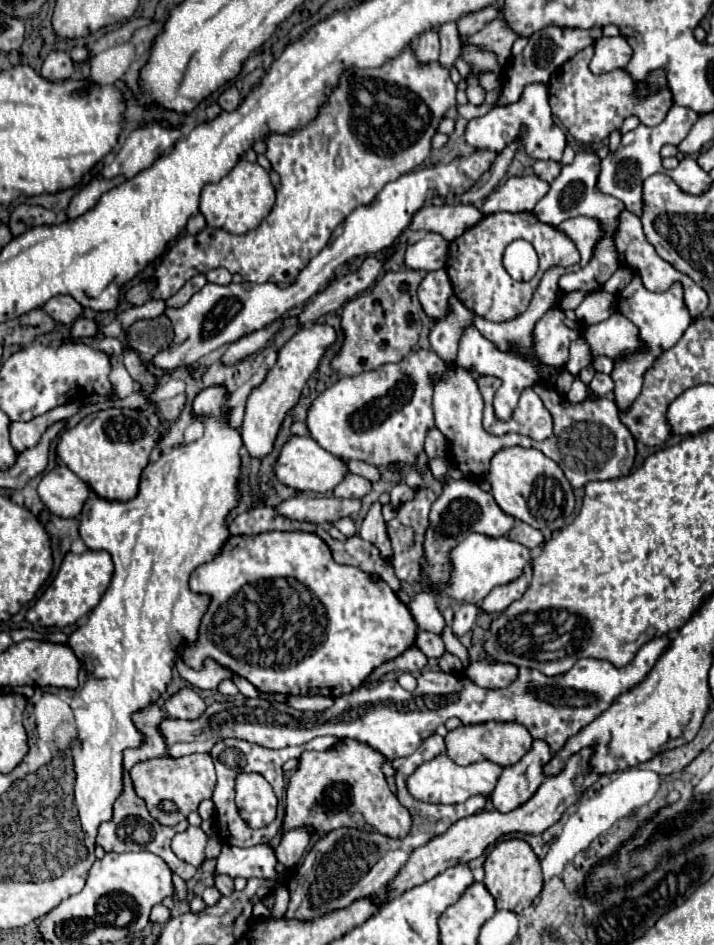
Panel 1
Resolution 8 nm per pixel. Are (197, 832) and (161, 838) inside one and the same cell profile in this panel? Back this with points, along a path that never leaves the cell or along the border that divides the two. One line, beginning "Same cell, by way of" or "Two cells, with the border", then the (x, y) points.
Two cells, with the border (190, 826), (186, 831), (177, 833), (173, 837), (172, 850), (179, 859), (198, 868)

